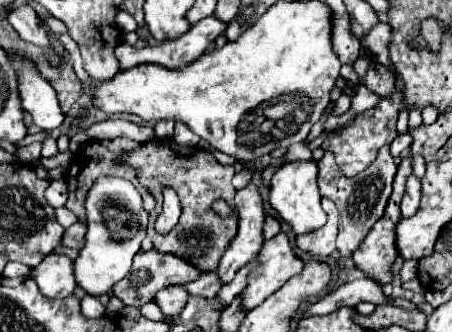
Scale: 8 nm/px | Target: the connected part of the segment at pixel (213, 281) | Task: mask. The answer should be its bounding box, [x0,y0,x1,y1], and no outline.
[186,271,224,297]

